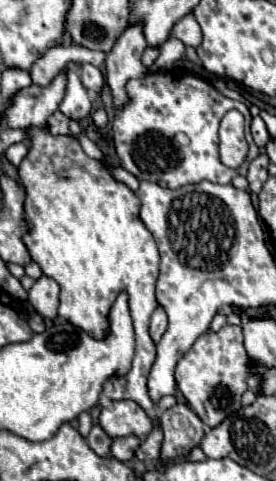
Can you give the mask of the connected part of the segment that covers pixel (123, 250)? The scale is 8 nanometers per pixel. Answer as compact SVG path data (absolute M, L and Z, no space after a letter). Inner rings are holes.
M39 127L29 129L31 135L31 147L23 163L19 165L19 179L25 187L27 199L25 199L25 219L29 225L29 233L23 237L31 259L43 269L43 273L51 279L55 279L61 287L59 293L59 317L69 321L71 325L81 327L87 331L93 339L105 339L109 333L109 309L115 303L119 293L127 293L129 297L129 311L135 325L135 337L137 337L137 349L135 359L127 375L113 375L103 385L103 393L113 401L131 399L139 403L139 407L151 417L153 429L147 435L147 439L135 449L135 457L145 463L155 463L159 459L159 449L163 441L163 431L159 427L159 415L157 407L151 401L147 393L147 375L151 371L151 365L155 361L155 343L149 335L149 319L151 313L157 307L155 301L155 281L159 275L159 251L153 241L153 235L147 231L143 221L139 219L139 199L137 195L123 183L117 183L111 173L103 167L101 161L95 161L87 157L87 153L81 149L79 141L73 137L63 135L49 135Z

